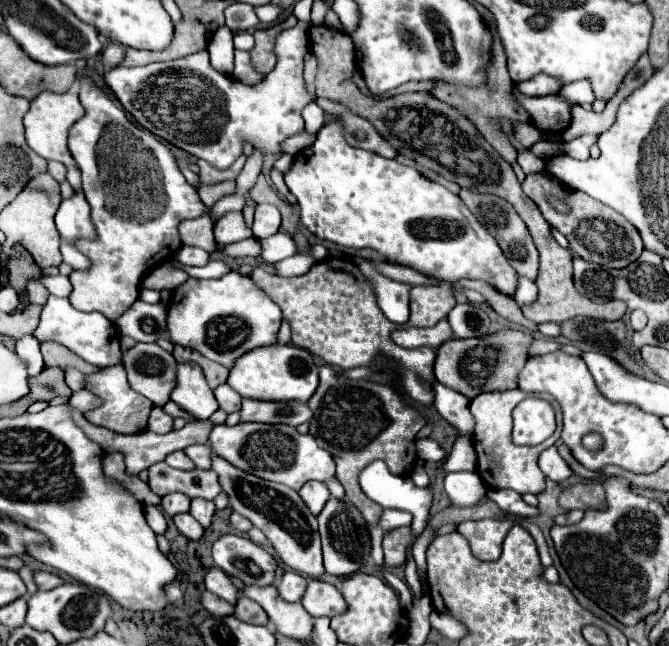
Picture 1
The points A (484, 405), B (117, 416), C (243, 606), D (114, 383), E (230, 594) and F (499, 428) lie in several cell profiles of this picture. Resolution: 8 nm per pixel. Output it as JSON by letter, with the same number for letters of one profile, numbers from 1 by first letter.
{"A":1,"B":2,"C":3,"D":2,"E":4,"F":1}

